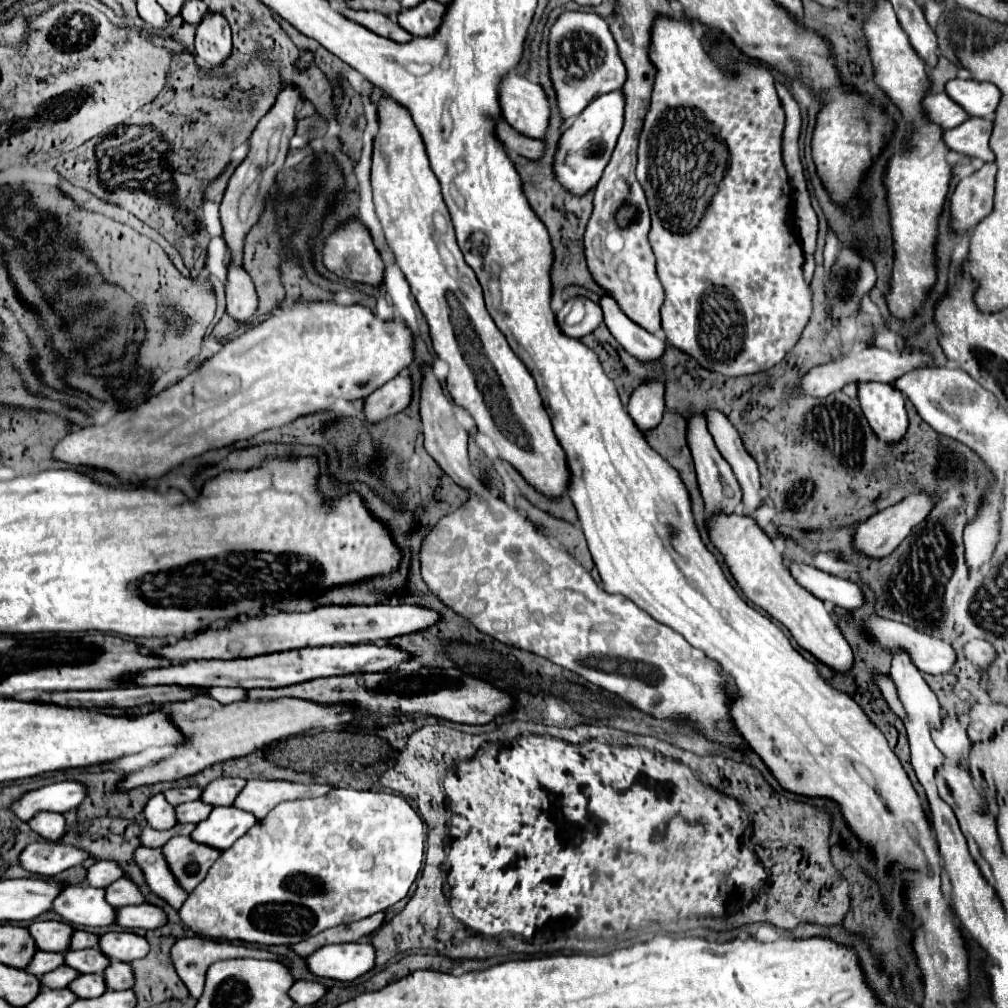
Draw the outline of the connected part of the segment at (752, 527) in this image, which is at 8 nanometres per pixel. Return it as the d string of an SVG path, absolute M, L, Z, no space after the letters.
M714 515L708 525L710 541L724 555L744 595L754 605L764 609L770 617L780 621L792 633L796 643L812 653L820 663L824 663L832 671L848 671L854 665L854 655L842 631L834 623L832 613L818 597L810 595L810 591L806 591L804 587L798 587L798 581L790 575L784 557L776 551L774 543L758 527L758 523L746 515Z

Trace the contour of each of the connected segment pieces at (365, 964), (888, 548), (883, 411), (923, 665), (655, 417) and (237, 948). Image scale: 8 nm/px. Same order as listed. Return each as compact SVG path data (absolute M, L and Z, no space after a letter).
M370 943L326 945L308 957L308 967L316 977L352 981L374 967L374 955Z
M908 495L906 499L902 499L902 503L896 503L894 507L888 507L876 515L872 515L870 519L866 519L864 523L858 525L856 535L854 535L854 547L868 555L868 557L886 557L890 555L902 539L908 537L908 533L922 523L922 519L926 519L926 515L930 513L930 507L934 507L934 503L938 503L938 499L934 499L934 495Z
M878 381L858 383L858 401L880 439L900 441L904 437L908 415L904 409L904 395L896 387Z
M878 615L868 617L866 623L884 647L902 647L904 651L910 651L910 657L920 671L930 675L942 675L952 671L956 663L956 651L944 639L934 639L932 635L920 633L906 623L882 619Z
M658 377L650 379L650 383L640 383L634 389L634 395L630 395L630 403L626 409L640 431L656 427L664 413L662 383L658 383Z
M184 937L178 939L178 943L174 943L172 947L172 961L174 967L180 975L180 979L186 983L188 991L192 997L200 997L202 995L202 987L204 987L204 979L206 979L206 971L212 963L222 961L222 959L232 959L232 957L258 957L258 959L276 959L276 961L288 961L288 957L282 957L278 953L272 953L264 947L256 947L256 945L244 945L244 943L236 943L236 941L216 941L216 939L208 939L208 937Z

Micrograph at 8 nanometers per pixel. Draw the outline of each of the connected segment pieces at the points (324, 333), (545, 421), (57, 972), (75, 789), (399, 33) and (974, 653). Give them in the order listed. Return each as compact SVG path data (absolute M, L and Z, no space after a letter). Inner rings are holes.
M298 299L298 301L294 301L294 305L288 311L284 311L280 315L272 315L266 321L262 321L258 325L252 325L240 337L236 337L232 341L226 341L222 345L222 349L214 357L202 361L202 365L196 371L186 375L176 385L164 389L162 393L150 397L148 401L136 405L136 409L128 409L128 411L118 413L106 425L88 425L88 427L74 429L70 435L66 435L62 441L58 441L58 445L54 447L54 457L60 459L60 461L66 461L66 463L72 463L72 465L92 465L92 467L110 469L110 471L118 473L120 477L124 477L124 479L128 479L132 473L136 473L140 479L146 479L146 477L156 479L156 477L162 477L164 473L168 473L170 469L182 465L184 461L188 461L188 459L192 459L196 455L206 453L208 449L220 449L220 447L232 445L236 441L248 439L248 437L252 437L252 435L256 435L260 431L266 431L266 429L272 429L272 427L280 427L280 425L288 425L288 423L292 423L292 421L296 421L296 419L300 419L304 415L330 409L336 403L336 399L346 399L346 401L366 399L372 391L376 391L378 387L382 387L384 383L394 379L400 371L408 369L412 365L412 361L414 361L414 339L412 339L410 327L404 321L380 319L368 307L362 307L362 305L340 305L340 303L322 303L322 301Z
M386 95L378 97L376 105L378 105L378 113L380 113L380 129L376 133L374 153L372 153L372 193L374 193L376 215L382 223L386 241L392 247L398 265L412 287L412 295L416 297L416 301L418 301L418 305L420 305L420 309L430 325L434 351L440 359L444 359L450 365L448 391L450 391L454 403L464 407L474 417L478 431L488 435L494 441L494 445L504 461L512 463L524 475L524 479L530 485L534 485L540 493L544 493L548 497L558 497L568 489L570 475L568 475L568 467L566 467L566 455L556 441L556 435L552 431L546 409L542 407L542 399L538 395L538 389L536 389L536 383L534 383L530 371L514 355L506 337L494 325L492 317L488 315L488 311L484 307L482 287L480 287L474 271L466 265L462 251L456 243L452 219L450 219L448 207L442 199L440 183L430 169L422 137L412 121L412 117L408 115L408 111L402 105L398 105L396 101L392 101Z
M62 965L62 967L46 973L42 977L42 985L44 987L50 987L50 989L62 989L62 987L68 987L78 975L80 975L80 971L74 971L72 967Z
M62 781L26 793L20 799L20 805L14 807L14 813L22 821L30 821L38 811L72 811L82 799L86 799L86 785L82 781Z
M344 9L342 15L366 29L370 29L372 33L380 35L380 37L388 37L392 41L398 43L406 43L412 39L412 35L408 31L404 31L402 27L398 27L398 23L394 23L390 17L376 13L376 11L354 11L354 9Z
M970 641L970 643L966 643L966 645L964 645L964 653L966 653L966 657L968 657L974 665L978 665L980 669L988 667L990 661L994 659L994 649L992 649L992 645L986 643L986 641Z

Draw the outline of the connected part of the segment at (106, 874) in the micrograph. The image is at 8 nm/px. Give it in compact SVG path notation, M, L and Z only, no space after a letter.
M96 861L90 869L88 869L88 883L92 887L108 887L110 883L114 883L114 879L122 879L126 873L120 867L120 863L114 861Z

